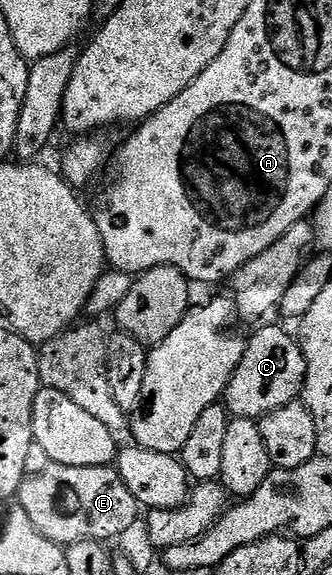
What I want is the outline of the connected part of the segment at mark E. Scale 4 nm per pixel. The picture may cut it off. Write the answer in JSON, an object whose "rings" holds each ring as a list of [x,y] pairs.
{"rings":[[[51,464],[44,472],[27,477],[16,500],[28,512],[36,532],[63,548],[84,540],[105,543],[106,538],[132,529],[140,513],[136,496],[128,492],[128,484],[113,465],[72,468]]]}

